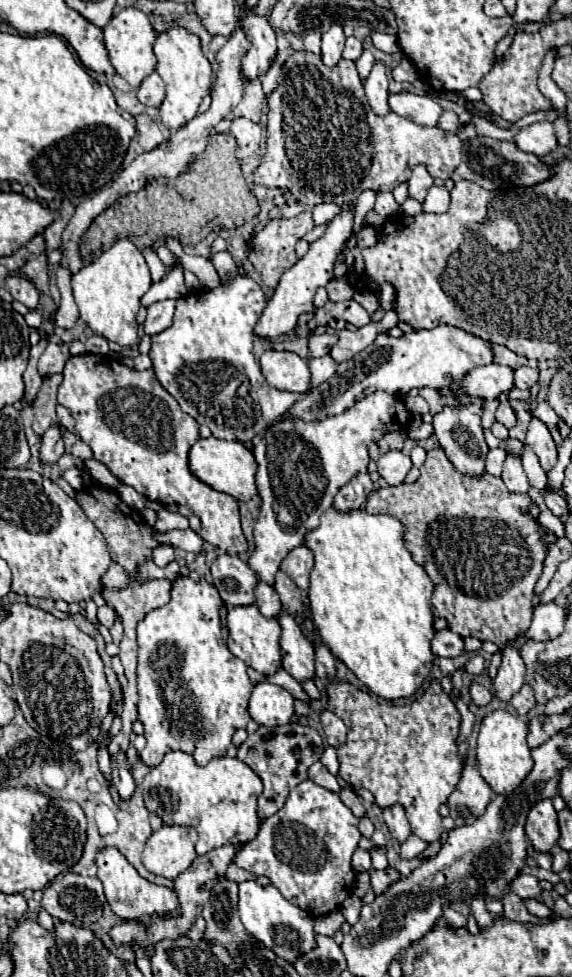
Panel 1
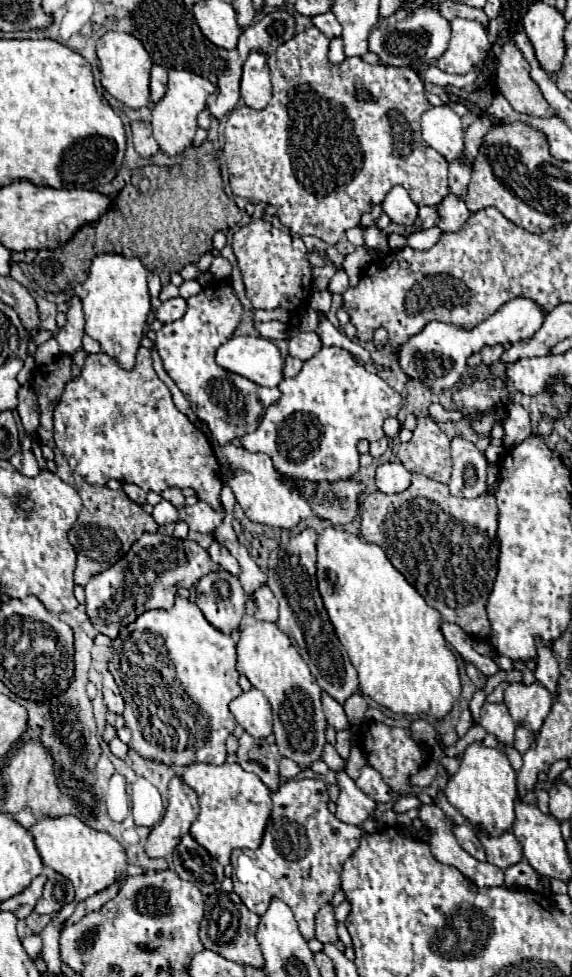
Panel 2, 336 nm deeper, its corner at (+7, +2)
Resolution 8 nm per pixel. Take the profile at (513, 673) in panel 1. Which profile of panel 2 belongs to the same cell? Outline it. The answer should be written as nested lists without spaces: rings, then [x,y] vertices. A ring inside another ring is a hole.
[[[504,702],[484,704],[482,710],[480,710],[480,726],[484,726],[490,734],[498,736],[506,744],[514,742],[516,724],[514,724],[514,720],[512,720]]]

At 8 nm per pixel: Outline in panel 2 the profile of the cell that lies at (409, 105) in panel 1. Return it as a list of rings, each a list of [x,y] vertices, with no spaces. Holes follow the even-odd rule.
[[[432,106],[422,114],[422,138],[448,162],[462,156],[462,134],[460,116],[450,106]]]

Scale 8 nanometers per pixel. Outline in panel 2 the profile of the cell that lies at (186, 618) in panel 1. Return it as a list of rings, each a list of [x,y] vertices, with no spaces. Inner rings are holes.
[[[176,596],[176,604],[170,610],[148,610],[140,614],[112,642],[110,672],[116,676],[116,684],[120,684],[120,694],[126,702],[122,716],[132,730],[130,748],[136,750],[138,756],[176,768],[192,762],[214,766],[226,762],[226,738],[236,726],[228,704],[242,694],[236,670],[236,642],[230,634],[214,628],[194,602]]]

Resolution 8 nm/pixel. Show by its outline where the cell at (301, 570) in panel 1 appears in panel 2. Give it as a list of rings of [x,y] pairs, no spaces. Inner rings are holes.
[[[304,528],[300,534],[288,538],[286,542],[280,542],[268,558],[268,584],[280,602],[280,616],[276,622],[278,628],[296,644],[302,660],[312,668],[312,676],[316,678],[320,688],[342,704],[354,692],[358,692],[358,674],[334,634],[334,626],[318,592],[316,538],[318,534],[312,528]]]

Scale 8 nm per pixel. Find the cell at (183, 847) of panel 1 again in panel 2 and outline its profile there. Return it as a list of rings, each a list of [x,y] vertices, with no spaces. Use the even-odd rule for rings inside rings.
[[[178,776],[170,780],[168,786],[168,806],[160,824],[156,824],[146,840],[146,854],[150,858],[170,856],[180,838],[188,834],[192,822],[198,818],[196,792],[188,788]]]

